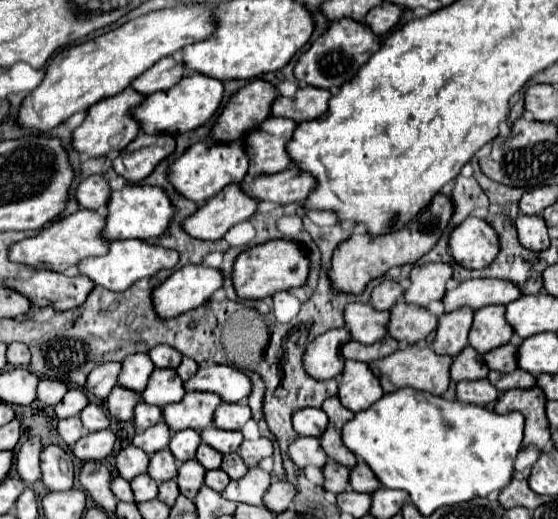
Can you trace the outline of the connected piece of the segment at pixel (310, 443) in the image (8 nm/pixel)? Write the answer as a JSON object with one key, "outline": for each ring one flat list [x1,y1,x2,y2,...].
{"outline":[[302,436,296,438,290,444,288,454,298,468,306,468,308,464,322,468,328,462,328,456,326,456,326,452,322,452,318,438,302,438]]}

